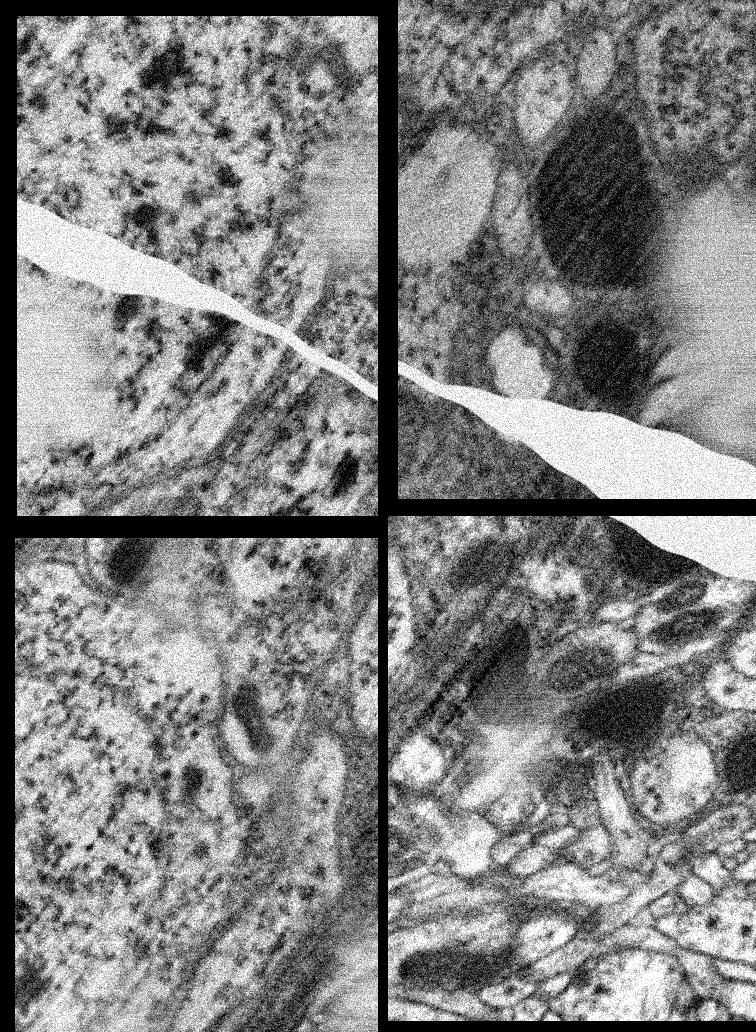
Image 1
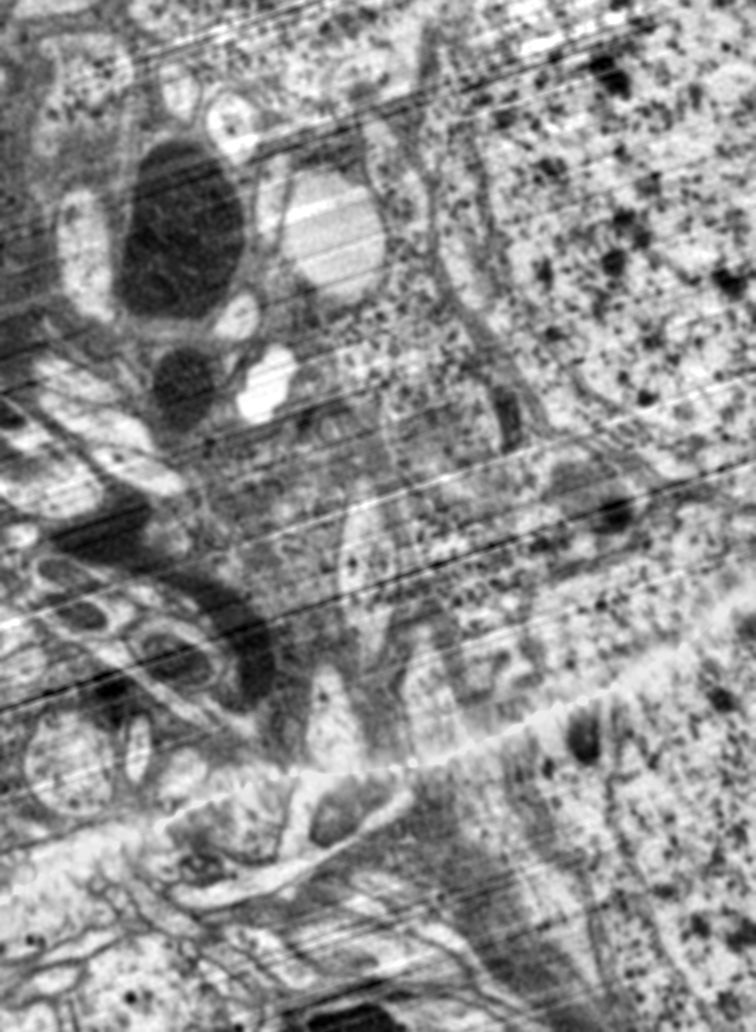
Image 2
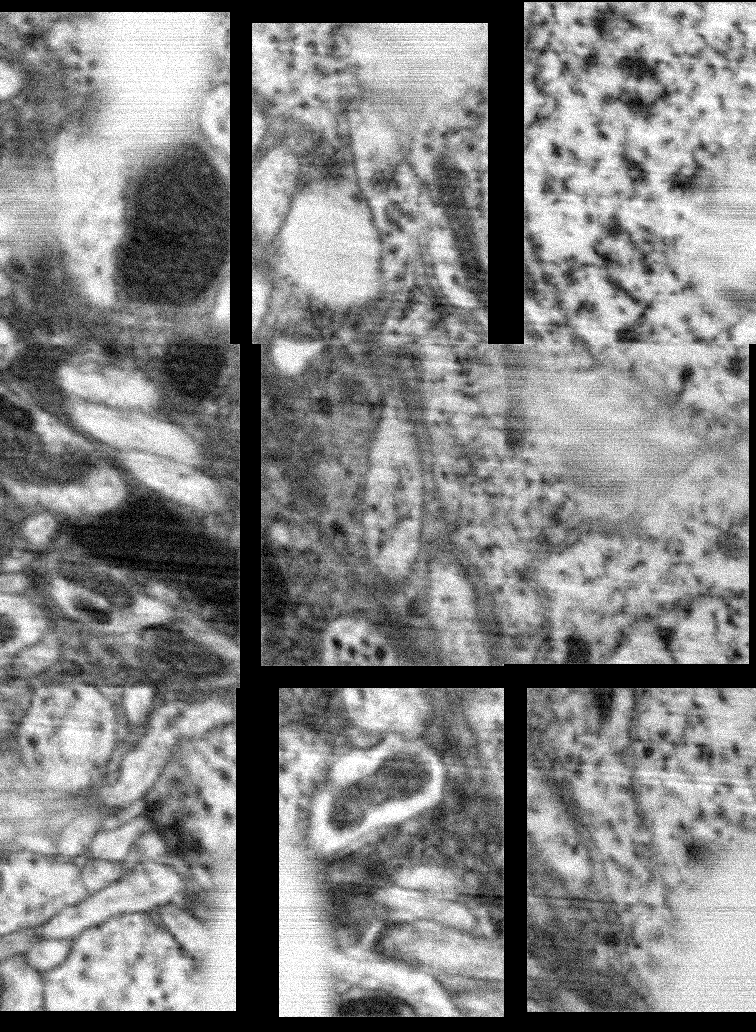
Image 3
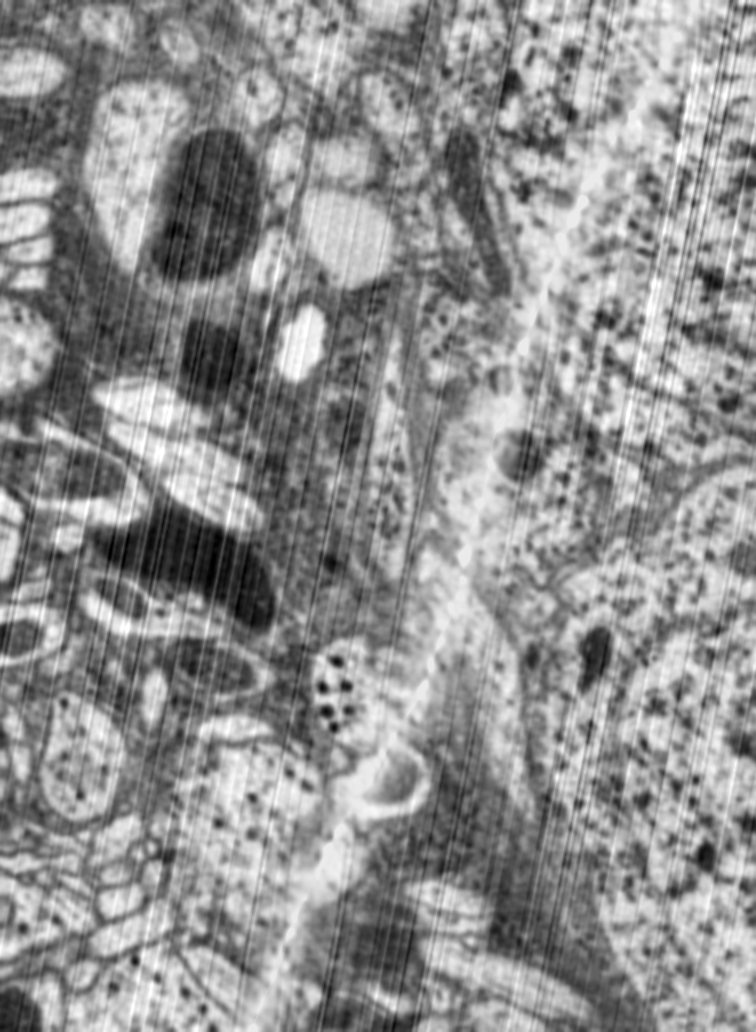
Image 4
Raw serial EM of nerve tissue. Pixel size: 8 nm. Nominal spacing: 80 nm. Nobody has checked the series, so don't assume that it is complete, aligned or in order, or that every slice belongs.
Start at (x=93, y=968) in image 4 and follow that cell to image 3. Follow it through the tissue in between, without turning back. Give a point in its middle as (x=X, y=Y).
(x=44, y=955)

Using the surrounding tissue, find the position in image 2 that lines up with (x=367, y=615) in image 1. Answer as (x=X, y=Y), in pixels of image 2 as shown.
(x=380, y=572)

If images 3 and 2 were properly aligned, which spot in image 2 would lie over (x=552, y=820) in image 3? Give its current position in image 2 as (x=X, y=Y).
(x=540, y=837)

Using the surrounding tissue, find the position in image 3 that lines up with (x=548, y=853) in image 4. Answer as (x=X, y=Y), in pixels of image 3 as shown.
(x=567, y=841)

